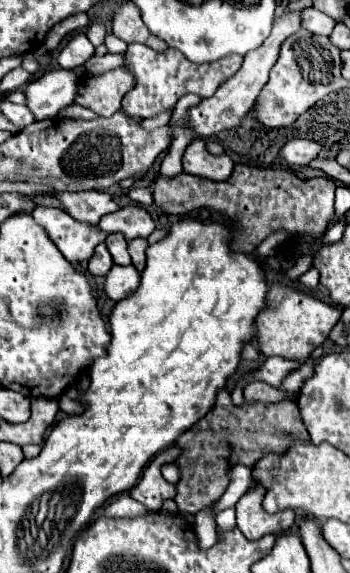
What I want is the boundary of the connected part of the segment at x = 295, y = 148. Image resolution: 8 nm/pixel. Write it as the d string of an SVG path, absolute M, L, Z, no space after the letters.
M293 138L293 140L289 140L289 142L281 148L279 156L281 156L287 164L305 166L305 164L309 164L309 160L317 158L317 154L321 152L321 148L323 148L323 146L317 144L317 142L313 142L313 140Z

